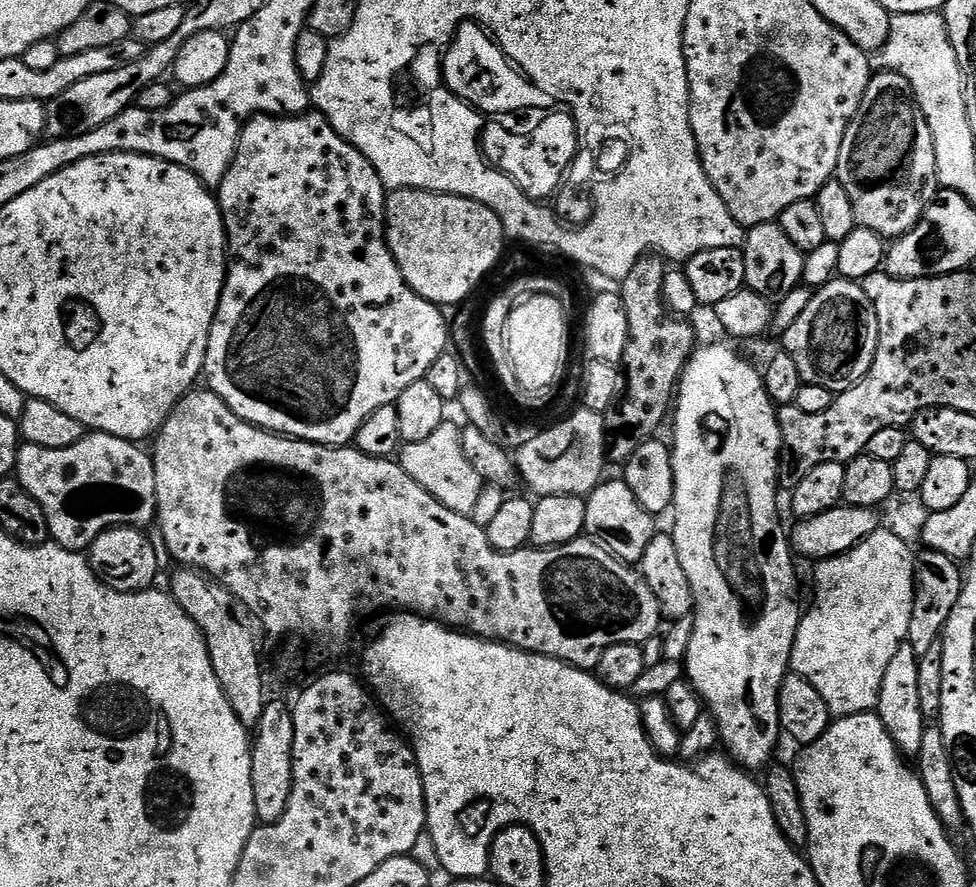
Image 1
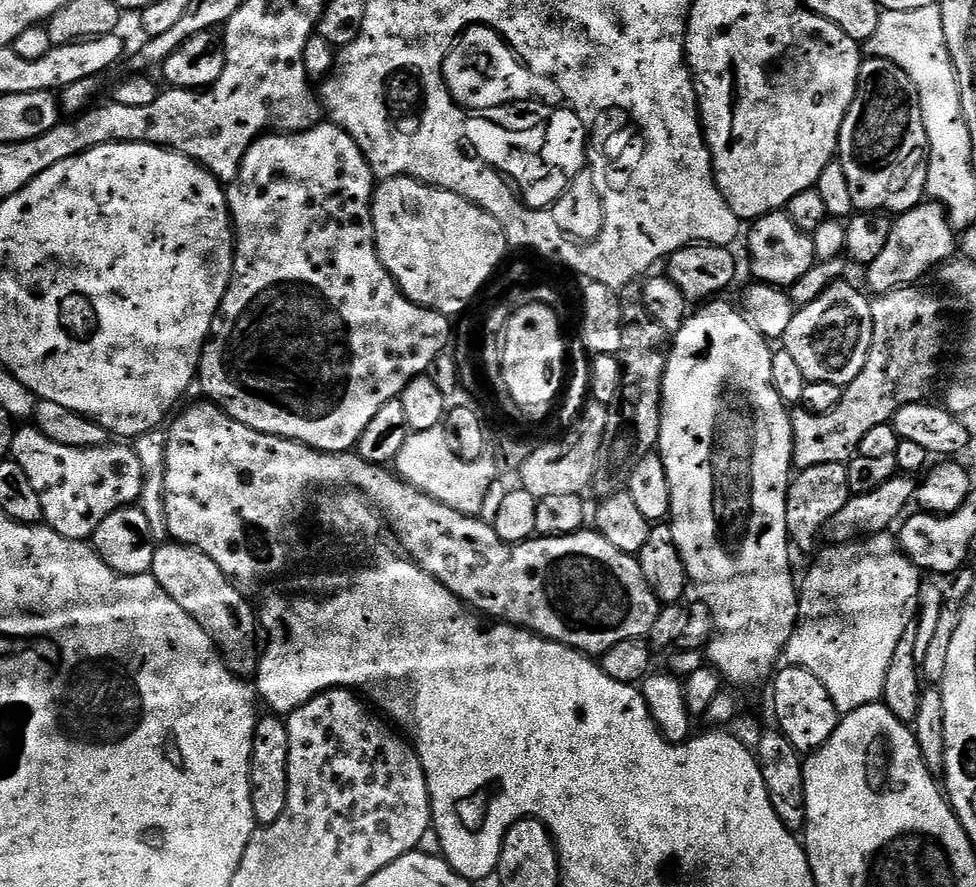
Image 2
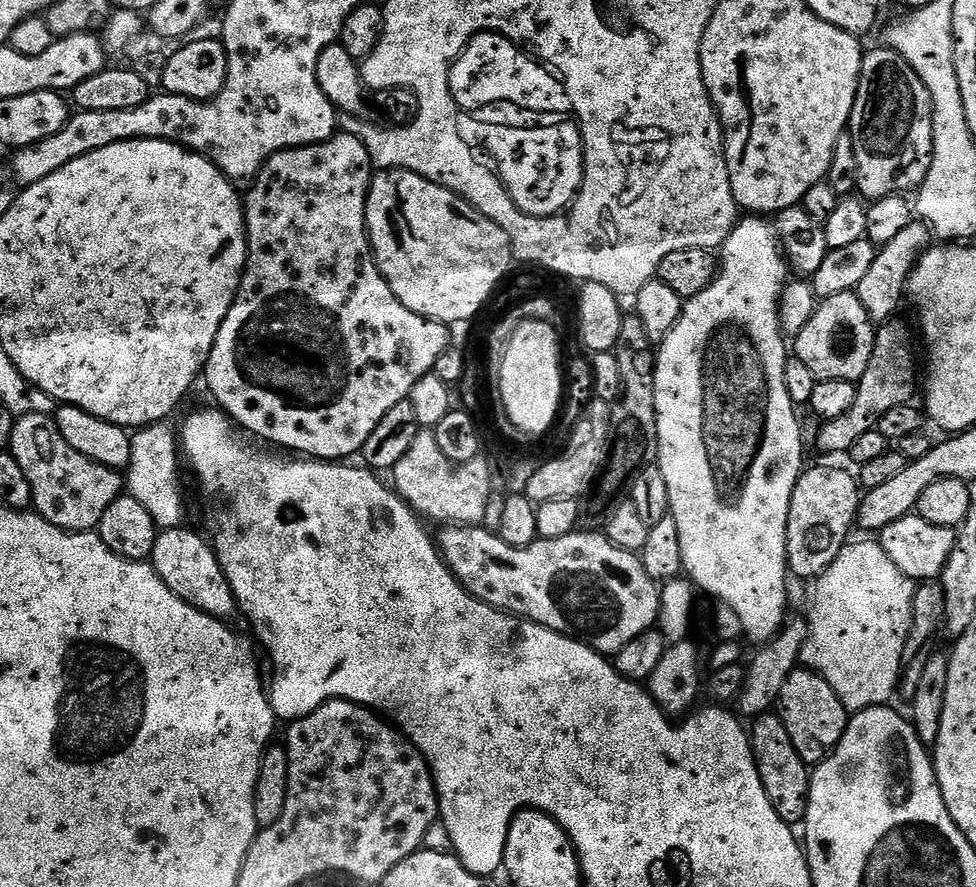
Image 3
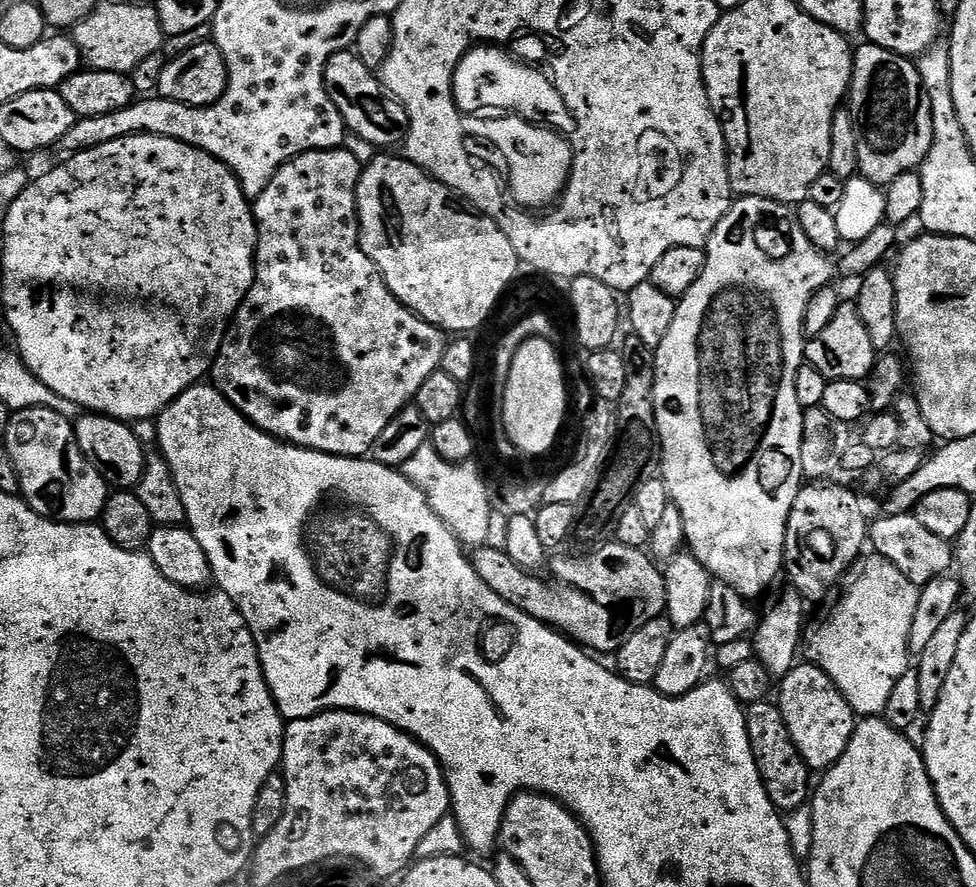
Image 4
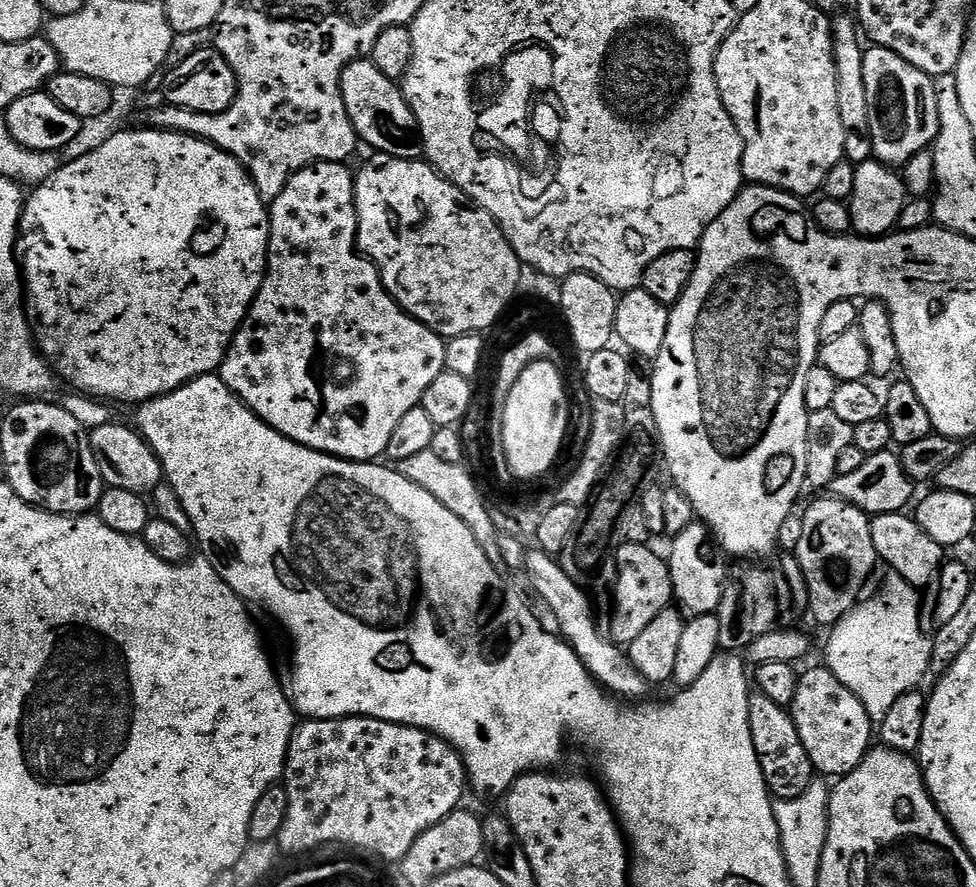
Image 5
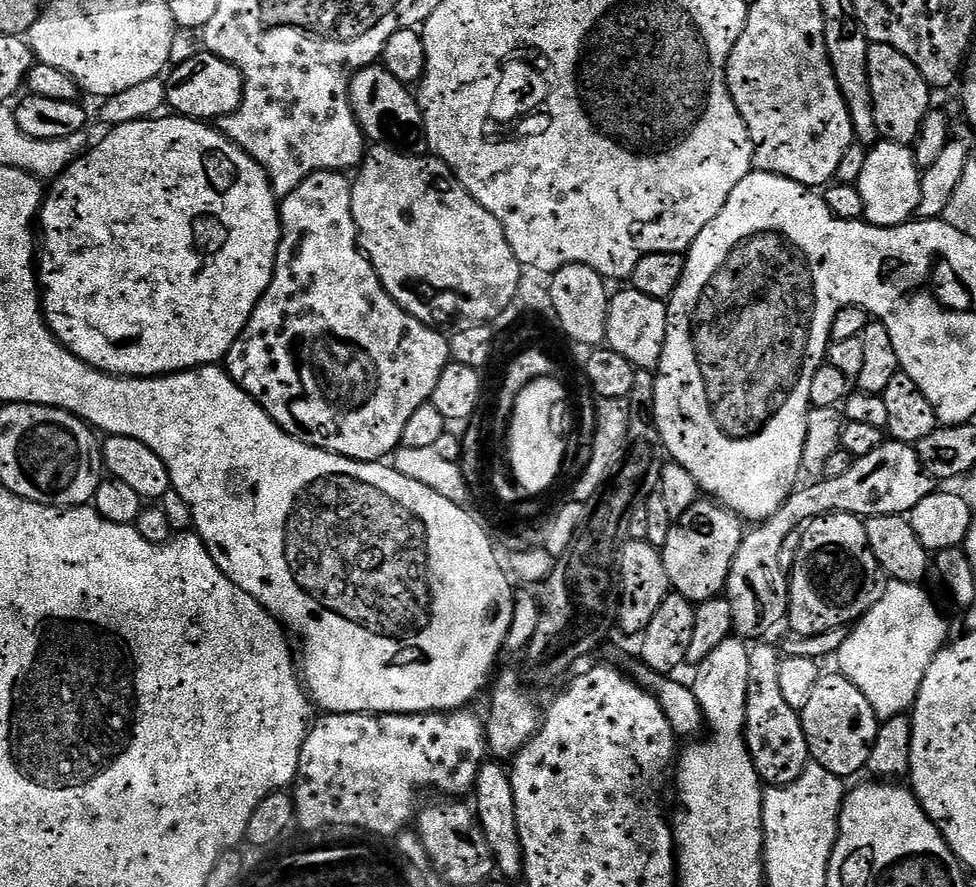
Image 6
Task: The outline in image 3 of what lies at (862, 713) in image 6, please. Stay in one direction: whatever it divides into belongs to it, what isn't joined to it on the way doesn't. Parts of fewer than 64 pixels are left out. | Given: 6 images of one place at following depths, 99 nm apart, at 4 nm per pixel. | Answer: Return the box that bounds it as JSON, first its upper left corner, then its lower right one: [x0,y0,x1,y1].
[778,670,850,766]

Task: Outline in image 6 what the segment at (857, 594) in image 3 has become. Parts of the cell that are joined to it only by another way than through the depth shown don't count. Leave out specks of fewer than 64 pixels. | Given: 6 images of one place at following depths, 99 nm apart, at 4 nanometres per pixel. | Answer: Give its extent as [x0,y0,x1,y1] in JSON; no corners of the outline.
[834,580,949,722]

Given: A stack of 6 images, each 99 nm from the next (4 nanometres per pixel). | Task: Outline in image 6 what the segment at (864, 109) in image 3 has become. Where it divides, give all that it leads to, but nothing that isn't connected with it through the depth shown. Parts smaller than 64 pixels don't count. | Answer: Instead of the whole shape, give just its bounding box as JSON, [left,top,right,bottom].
[868,43,933,145]

